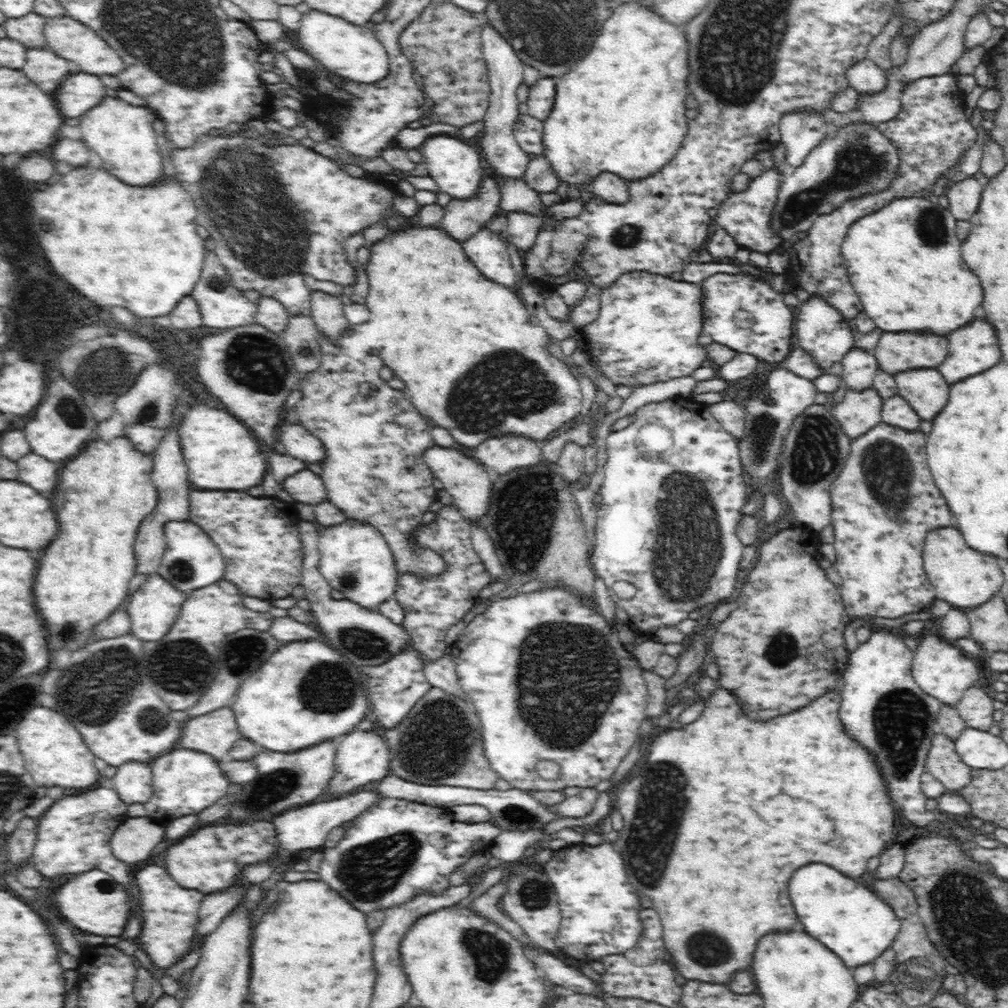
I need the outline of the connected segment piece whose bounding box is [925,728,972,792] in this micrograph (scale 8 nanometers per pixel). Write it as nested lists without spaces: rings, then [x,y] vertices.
[[[938,728],[931,740],[925,767],[948,792],[956,792],[971,782],[972,768],[958,756],[952,738]]]

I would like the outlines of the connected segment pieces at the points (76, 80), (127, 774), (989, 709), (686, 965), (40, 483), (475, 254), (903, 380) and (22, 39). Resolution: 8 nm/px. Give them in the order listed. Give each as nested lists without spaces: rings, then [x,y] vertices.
[[[81,71],[64,76],[52,96],[62,116],[79,118],[103,99],[104,87],[98,75]]]
[[[124,763],[117,768],[116,774],[109,780],[116,789],[121,802],[146,803],[152,796],[152,765],[148,763]]]
[[[971,686],[963,692],[962,698],[954,707],[963,718],[966,727],[988,731],[998,717],[992,700],[993,698],[988,696],[981,687]]]
[[[722,686],[714,688],[705,704],[703,712],[693,722],[678,728],[657,729],[644,764],[634,766],[613,789],[613,806],[622,813],[623,826],[612,843],[624,858],[630,884],[654,902],[653,909],[662,918],[665,949],[670,950],[678,960],[686,958],[684,962],[676,962],[678,970],[686,978],[724,985],[732,982],[733,975],[752,962],[756,940],[762,934],[786,929],[801,930],[800,919],[792,904],[788,904],[788,880],[792,872],[806,862],[824,862],[838,868],[846,876],[860,876],[867,869],[868,860],[884,851],[890,840],[895,840],[896,808],[892,808],[892,804],[888,804],[888,796],[884,796],[884,784],[880,784],[880,772],[876,772],[872,756],[868,756],[864,748],[848,744],[848,736],[840,732],[841,692],[828,692],[828,696],[819,696],[810,705],[792,711],[792,716],[780,716],[780,720],[772,720],[772,724],[748,724],[748,720],[740,716],[736,700],[732,700],[732,696],[728,696]]]
[[[32,452],[18,460],[18,466],[20,480],[40,492],[50,490],[58,482],[58,464],[52,464],[50,460],[40,460],[40,456],[32,456]]]
[[[488,228],[467,238],[462,246],[470,263],[484,278],[514,288],[523,281],[524,275],[517,265],[515,251]]]
[[[938,367],[898,372],[897,393],[908,400],[921,419],[932,420],[948,402],[949,386]]]
[[[32,11],[18,19],[6,17],[3,21],[7,38],[16,40],[26,47],[46,46],[43,26],[46,17]]]

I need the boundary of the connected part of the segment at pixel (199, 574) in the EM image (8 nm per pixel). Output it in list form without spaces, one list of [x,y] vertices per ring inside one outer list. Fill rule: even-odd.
[[[190,520],[183,523],[172,522],[164,527],[165,551],[157,572],[172,583],[180,592],[190,589],[198,590],[218,583],[223,579],[225,562],[220,549],[209,539],[209,536]]]

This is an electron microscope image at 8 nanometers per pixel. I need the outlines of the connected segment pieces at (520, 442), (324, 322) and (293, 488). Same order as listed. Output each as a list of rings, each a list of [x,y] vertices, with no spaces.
[[[504,434],[495,438],[484,439],[476,450],[477,462],[482,467],[492,468],[494,472],[502,474],[514,468],[524,466],[538,466],[542,462],[542,449],[533,442],[532,438],[524,435]]]
[[[320,290],[312,292],[310,315],[319,332],[338,339],[350,327],[344,314],[344,305],[338,296]]]
[[[304,469],[288,476],[285,490],[294,498],[295,502],[316,505],[327,499],[324,481],[312,470]]]

